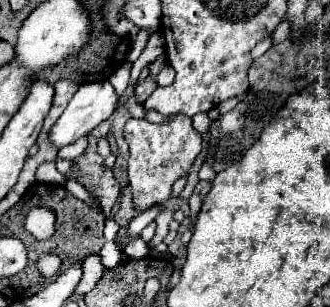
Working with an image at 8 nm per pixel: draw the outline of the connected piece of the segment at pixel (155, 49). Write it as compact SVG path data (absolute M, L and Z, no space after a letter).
M160 32L154 33L148 40L146 48L144 48L142 54L138 60L132 64L130 71L130 84L136 84L140 72L145 66L153 62L158 56L165 53L166 47L165 39Z

